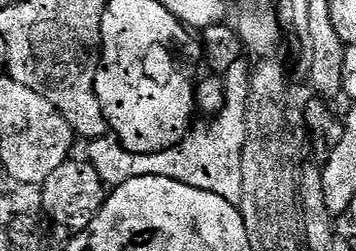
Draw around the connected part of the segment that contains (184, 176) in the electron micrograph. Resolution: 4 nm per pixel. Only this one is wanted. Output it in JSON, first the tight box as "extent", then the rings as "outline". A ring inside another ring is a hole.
{"extent":[87,57,251,206],"outline":[[[242,57],[224,72],[224,102],[219,111],[212,118],[209,118],[212,120],[204,123],[197,122],[178,145],[158,153],[135,155],[127,151],[114,137],[93,139],[87,144],[87,162],[92,164],[92,168],[98,173],[98,177],[103,183],[112,189],[122,186],[123,183],[134,177],[168,177],[174,181],[181,181],[184,185],[190,185],[191,188],[214,193],[218,197],[230,201],[231,204],[239,206],[242,197],[242,149],[245,147],[246,137],[245,109],[250,79],[251,60]]]}

